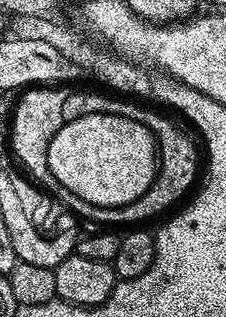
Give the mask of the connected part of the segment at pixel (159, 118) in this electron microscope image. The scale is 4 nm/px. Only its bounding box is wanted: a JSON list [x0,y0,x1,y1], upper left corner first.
[79,94,202,226]

